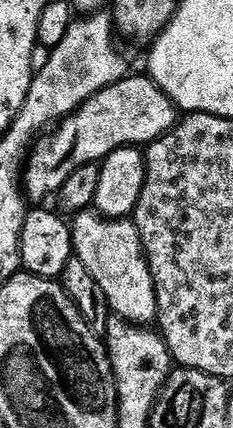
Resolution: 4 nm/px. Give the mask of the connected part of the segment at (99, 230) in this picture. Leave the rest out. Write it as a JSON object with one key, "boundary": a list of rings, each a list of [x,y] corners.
{"boundary":[[[94,209],[80,210],[74,215],[70,223],[71,239],[75,245],[73,254],[93,272],[93,280],[105,292],[107,303],[111,305],[112,311],[118,317],[124,318],[126,322],[134,322],[137,326],[150,327],[158,319],[159,305],[157,304],[157,292],[155,291],[155,281],[151,275],[151,269],[147,263],[147,253],[143,251],[143,241],[141,232],[135,226],[134,221],[126,218],[105,218]]]}

